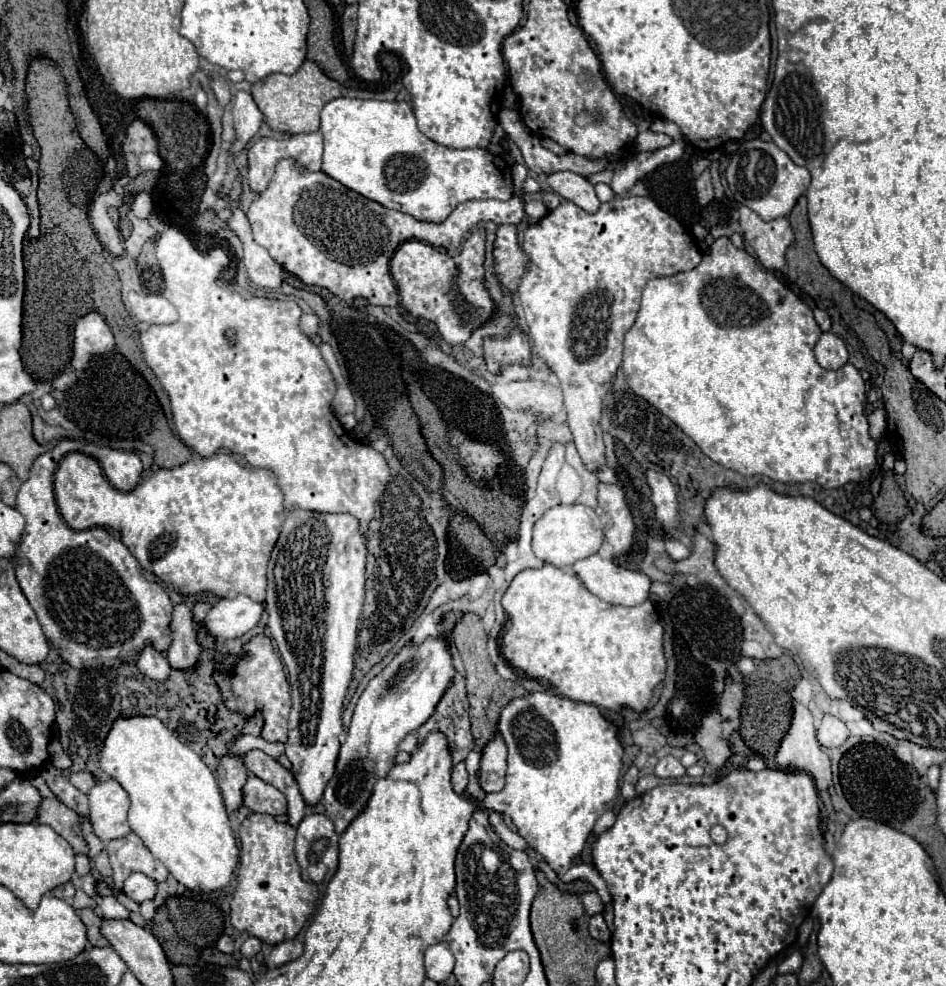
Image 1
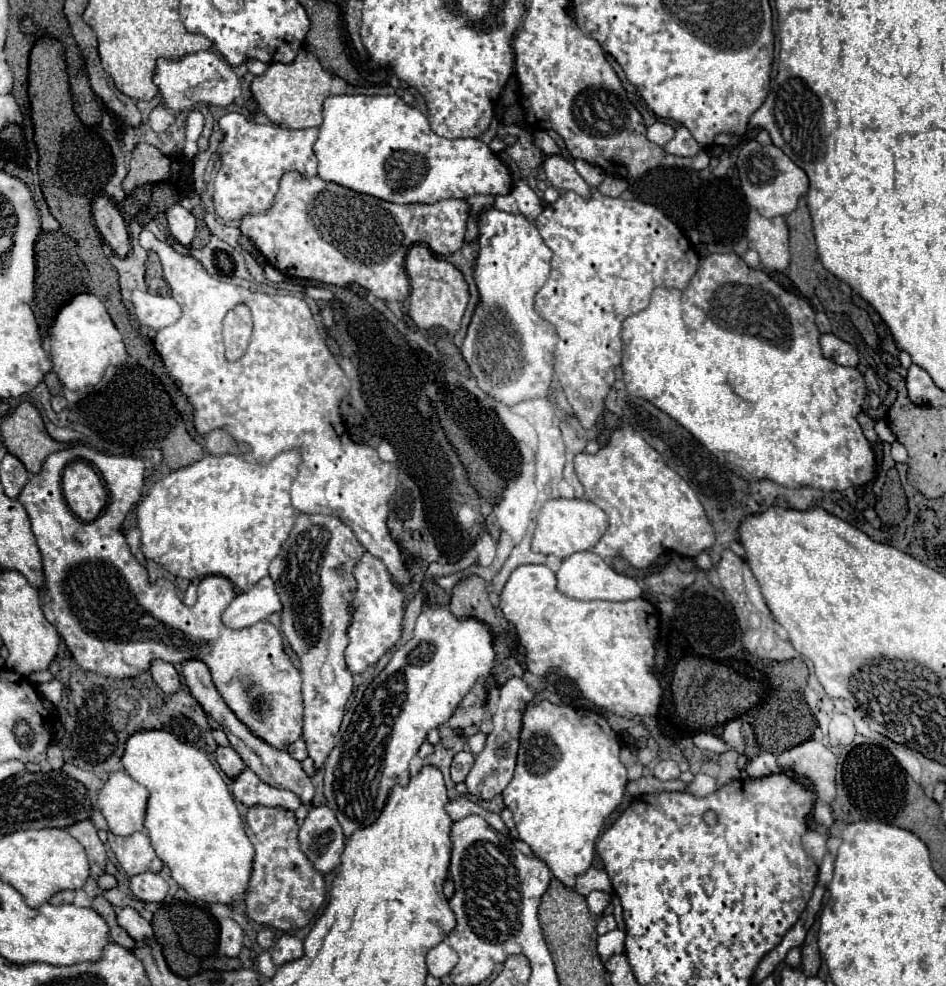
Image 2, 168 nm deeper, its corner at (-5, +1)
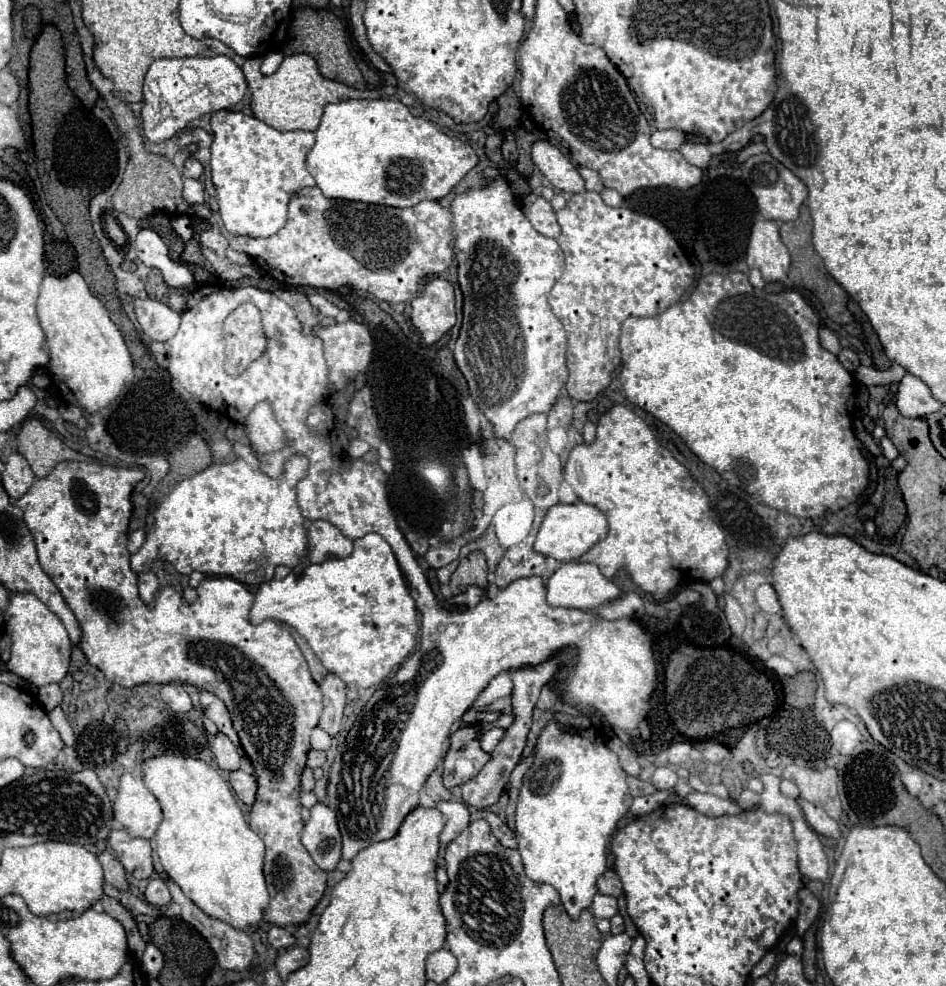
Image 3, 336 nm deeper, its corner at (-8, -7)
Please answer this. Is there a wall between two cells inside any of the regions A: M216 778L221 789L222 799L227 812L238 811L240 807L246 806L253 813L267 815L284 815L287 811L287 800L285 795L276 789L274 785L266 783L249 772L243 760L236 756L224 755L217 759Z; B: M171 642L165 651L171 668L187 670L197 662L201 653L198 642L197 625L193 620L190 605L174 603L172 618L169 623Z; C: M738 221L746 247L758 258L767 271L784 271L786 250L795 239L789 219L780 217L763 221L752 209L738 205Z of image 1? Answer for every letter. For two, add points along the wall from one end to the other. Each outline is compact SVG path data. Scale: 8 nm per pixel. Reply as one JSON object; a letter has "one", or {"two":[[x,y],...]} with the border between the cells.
{"A":{"two":[[250,773],[242,789],[244,805]]},"B":"one","C":"one"}

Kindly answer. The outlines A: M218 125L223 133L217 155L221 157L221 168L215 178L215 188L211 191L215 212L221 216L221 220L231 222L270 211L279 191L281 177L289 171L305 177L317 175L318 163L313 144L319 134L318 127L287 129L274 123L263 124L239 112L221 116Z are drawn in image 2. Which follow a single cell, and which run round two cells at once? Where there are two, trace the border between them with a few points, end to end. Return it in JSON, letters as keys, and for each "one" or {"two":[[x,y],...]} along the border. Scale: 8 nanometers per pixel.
{"A":"one"}

